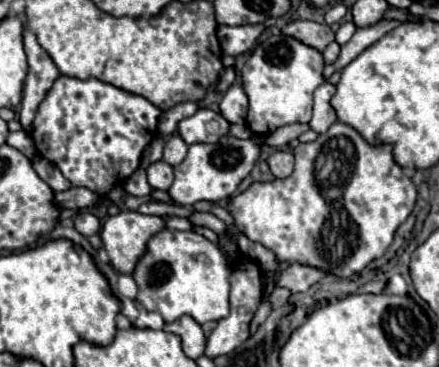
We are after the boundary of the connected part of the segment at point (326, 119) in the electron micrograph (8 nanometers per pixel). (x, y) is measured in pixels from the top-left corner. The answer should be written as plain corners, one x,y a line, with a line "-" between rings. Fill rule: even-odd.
322,83
316,91
314,91
314,115
310,119
310,129
314,129
316,133
326,133
328,127
336,121
336,113
330,105
330,97
336,93
336,87
332,83

